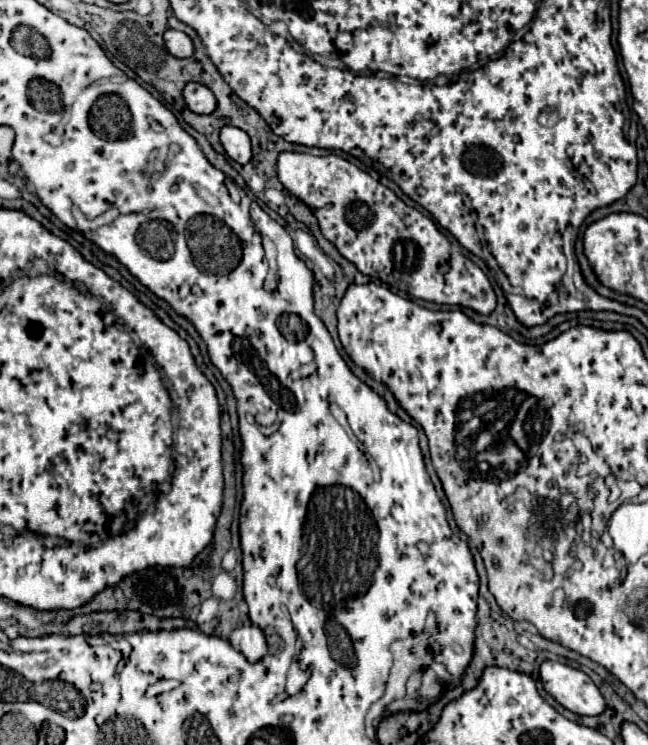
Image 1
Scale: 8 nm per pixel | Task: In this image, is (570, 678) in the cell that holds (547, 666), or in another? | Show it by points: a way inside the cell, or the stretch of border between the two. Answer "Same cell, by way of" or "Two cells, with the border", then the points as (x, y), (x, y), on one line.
Same cell, by way of (552, 673)

